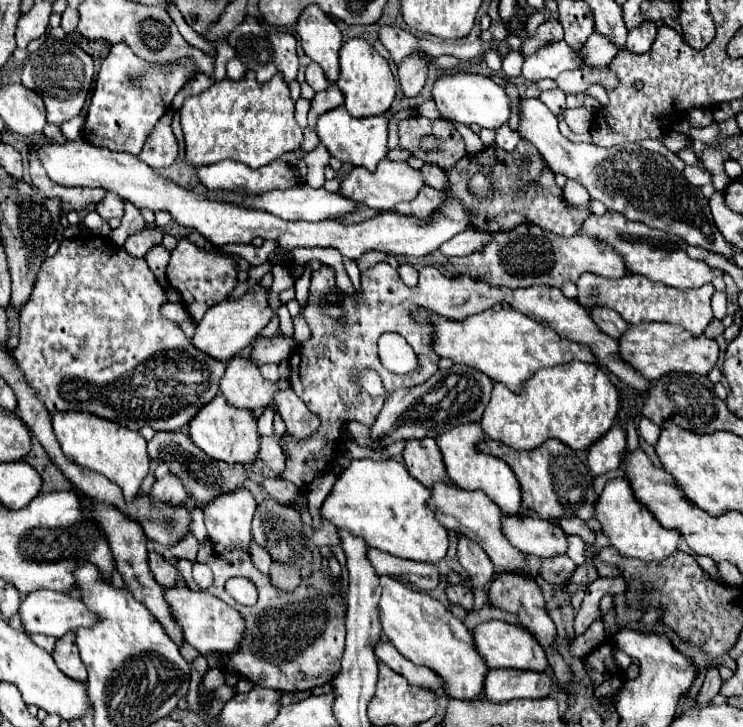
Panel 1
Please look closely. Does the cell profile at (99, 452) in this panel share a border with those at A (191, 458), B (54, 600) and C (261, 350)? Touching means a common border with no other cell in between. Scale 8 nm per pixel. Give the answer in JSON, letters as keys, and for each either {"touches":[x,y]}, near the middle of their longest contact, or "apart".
{"A":{"touches":[147,453]},"B":"apart","C":"apart"}

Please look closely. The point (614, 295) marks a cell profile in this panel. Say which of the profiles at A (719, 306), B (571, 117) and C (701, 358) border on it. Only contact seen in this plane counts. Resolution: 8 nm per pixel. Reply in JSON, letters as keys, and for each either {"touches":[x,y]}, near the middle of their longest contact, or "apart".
{"A":{"touches":[711,305]},"B":"apart","C":{"touches":[670,323]}}

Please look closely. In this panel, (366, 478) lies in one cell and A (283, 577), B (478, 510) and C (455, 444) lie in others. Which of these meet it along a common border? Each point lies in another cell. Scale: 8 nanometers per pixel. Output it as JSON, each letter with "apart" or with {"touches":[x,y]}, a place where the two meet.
{"A":"apart","B":{"touches":[435,515]},"C":"apart"}

